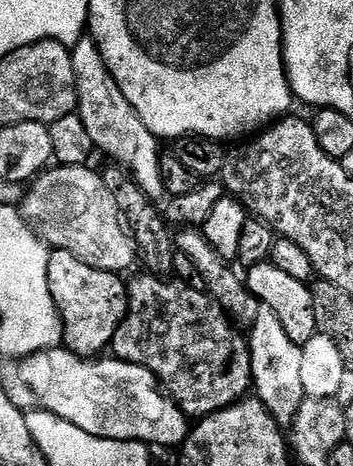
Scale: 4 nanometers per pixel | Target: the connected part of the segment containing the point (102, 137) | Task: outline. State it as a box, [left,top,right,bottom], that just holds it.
[70,37,166,200]

